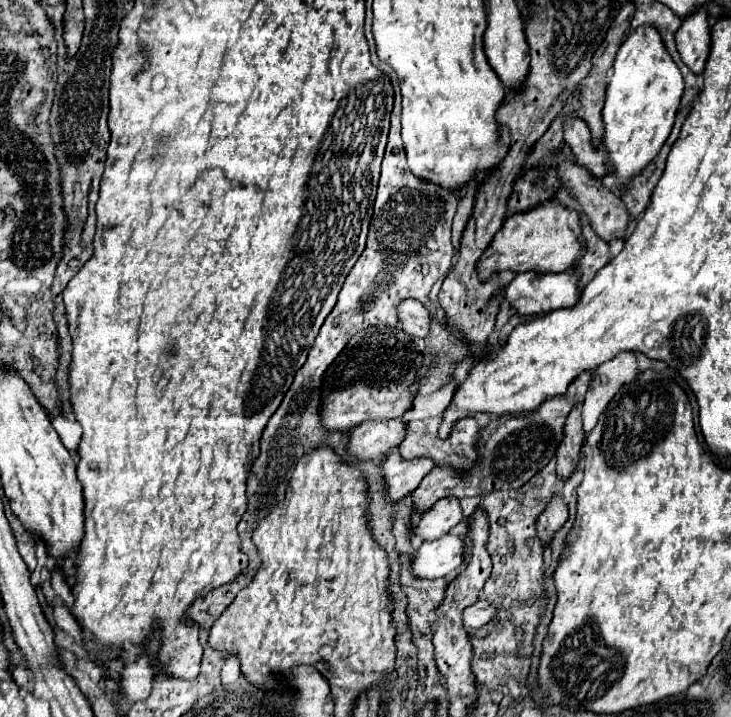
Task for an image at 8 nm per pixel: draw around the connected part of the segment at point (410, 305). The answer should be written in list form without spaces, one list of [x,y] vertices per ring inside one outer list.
[[[404,300],[398,308],[398,316],[408,334],[418,338],[426,338],[430,334],[430,312],[418,300]]]

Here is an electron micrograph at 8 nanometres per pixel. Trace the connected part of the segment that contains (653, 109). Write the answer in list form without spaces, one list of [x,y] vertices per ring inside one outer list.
[[[640,26],[628,32],[614,60],[614,74],[602,110],[606,130],[604,146],[614,168],[612,174],[602,178],[604,186],[622,192],[626,184],[660,152],[672,132],[682,92],[684,80],[680,68],[668,54],[658,30],[652,26]]]

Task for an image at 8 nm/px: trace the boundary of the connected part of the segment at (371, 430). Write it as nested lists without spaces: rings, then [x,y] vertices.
[[[404,418],[366,420],[364,424],[352,430],[348,454],[358,460],[370,460],[398,448],[404,436],[406,436]]]

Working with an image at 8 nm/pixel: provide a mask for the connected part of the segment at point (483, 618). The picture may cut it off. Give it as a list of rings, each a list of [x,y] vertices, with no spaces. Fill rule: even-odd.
[[[478,600],[476,604],[472,604],[464,610],[464,626],[468,626],[470,632],[474,632],[474,630],[486,626],[494,616],[496,616],[494,604],[490,604],[488,600]]]

